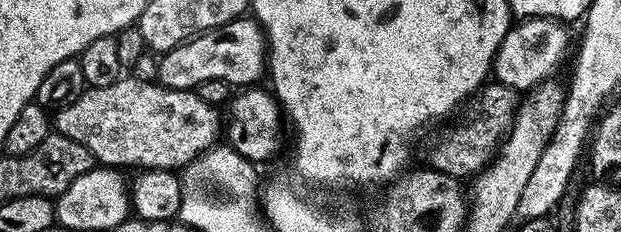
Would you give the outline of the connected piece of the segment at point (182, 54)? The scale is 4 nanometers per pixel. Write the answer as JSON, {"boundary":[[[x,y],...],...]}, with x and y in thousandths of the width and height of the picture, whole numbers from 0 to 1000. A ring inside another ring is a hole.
{"boundary":[[[409,82],[370,86],[362,112],[309,155],[296,190],[261,228],[254,259],[254,358],[279,388],[314,388],[338,345],[354,345],[370,371],[404,371],[427,310],[427,147]]]}

